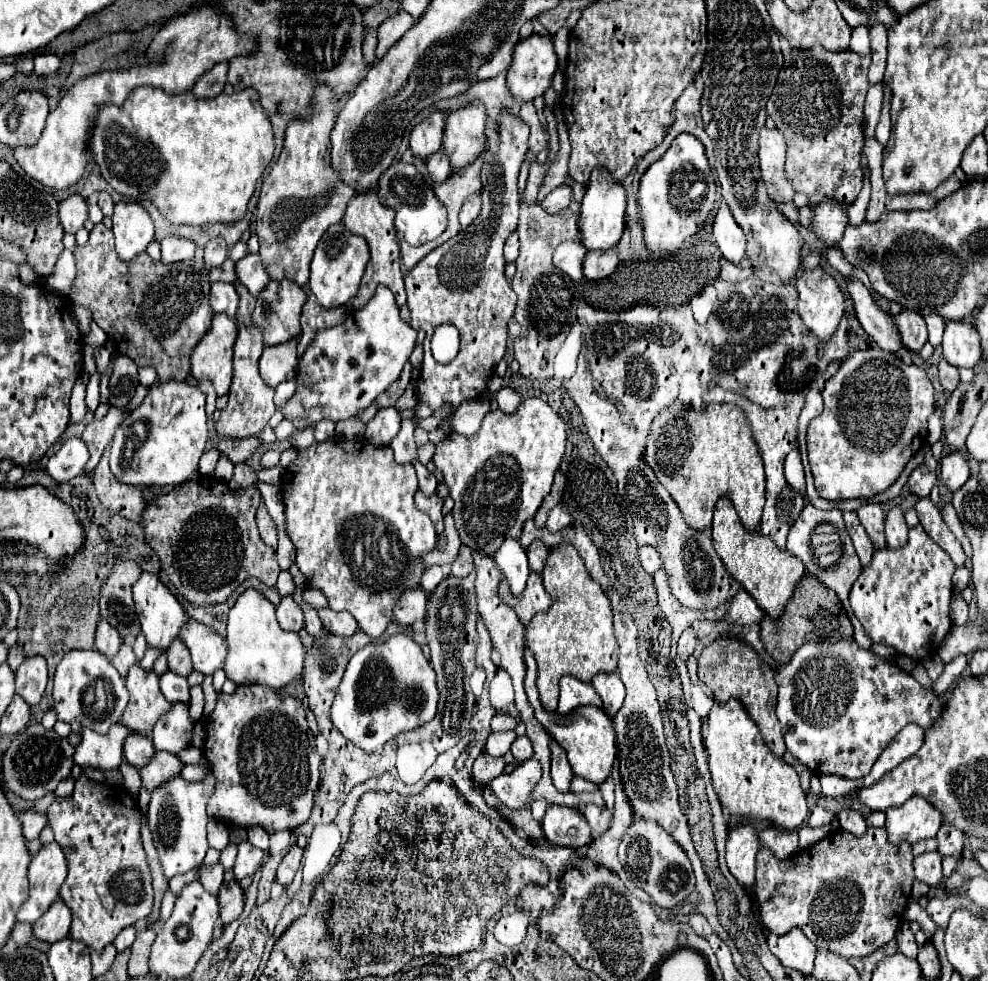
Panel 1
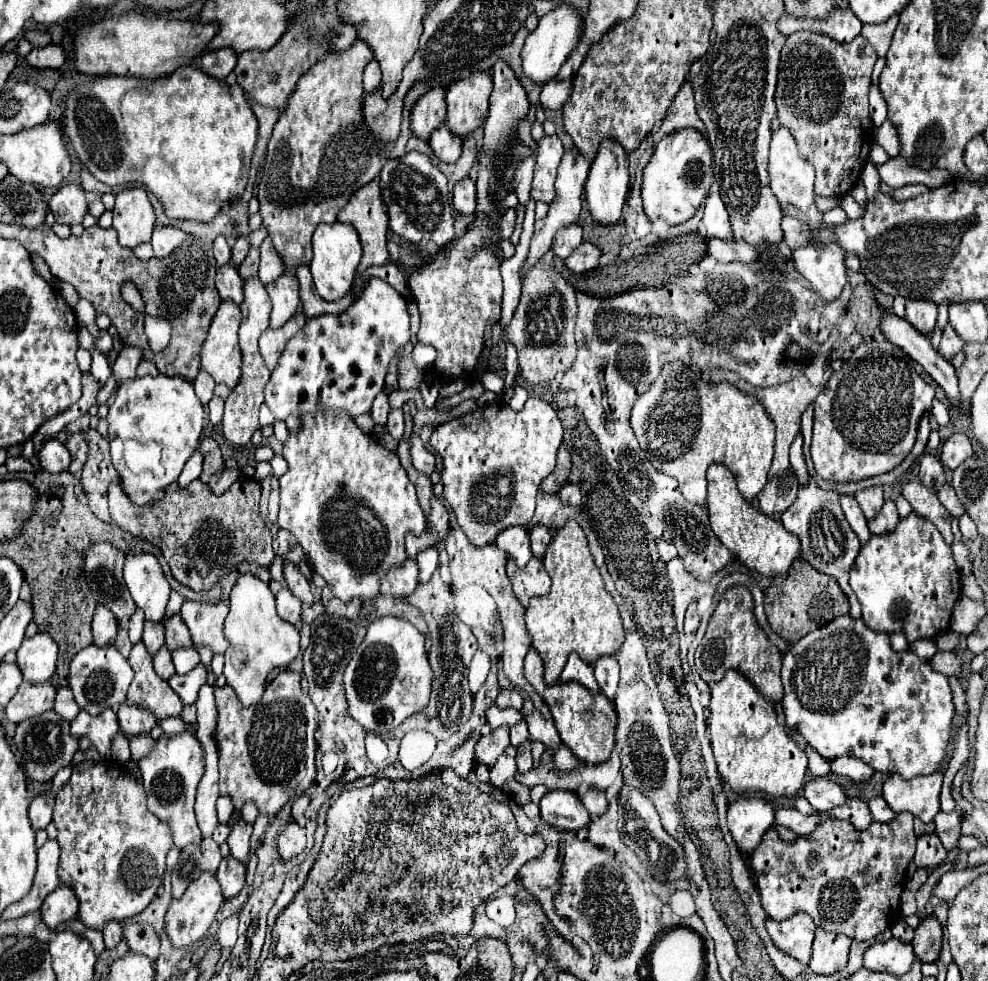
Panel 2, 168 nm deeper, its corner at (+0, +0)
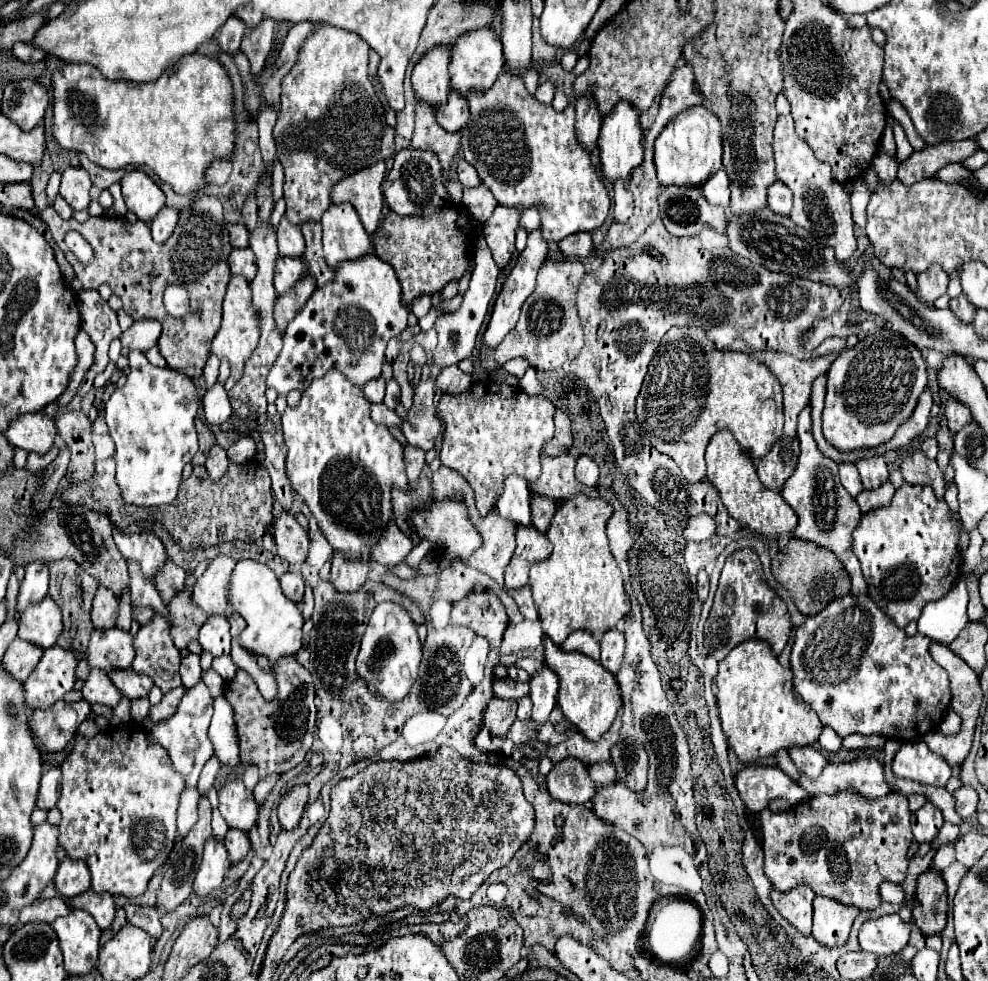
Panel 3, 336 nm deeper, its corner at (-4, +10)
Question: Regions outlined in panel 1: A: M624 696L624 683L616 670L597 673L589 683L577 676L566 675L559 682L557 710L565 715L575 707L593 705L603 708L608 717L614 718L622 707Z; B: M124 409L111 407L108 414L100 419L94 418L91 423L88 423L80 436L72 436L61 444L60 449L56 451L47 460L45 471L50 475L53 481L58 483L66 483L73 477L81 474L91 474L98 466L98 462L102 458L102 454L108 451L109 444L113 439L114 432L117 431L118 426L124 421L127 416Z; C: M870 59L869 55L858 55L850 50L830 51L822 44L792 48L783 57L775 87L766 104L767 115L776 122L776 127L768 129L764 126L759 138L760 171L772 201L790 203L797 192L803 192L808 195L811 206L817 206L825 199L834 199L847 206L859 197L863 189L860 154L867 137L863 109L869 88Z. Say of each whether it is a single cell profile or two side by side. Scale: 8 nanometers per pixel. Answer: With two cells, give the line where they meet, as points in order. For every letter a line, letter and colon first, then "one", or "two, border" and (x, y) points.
A: two, border (591, 682), (590, 684), (600, 697), (602, 707)
B: two, border (80, 436), (88, 452), (87, 460), (83, 465), (84, 473)
C: two, border (775, 128), (785, 138), (786, 159), (784, 161), (784, 171), (786, 178), (796, 192)

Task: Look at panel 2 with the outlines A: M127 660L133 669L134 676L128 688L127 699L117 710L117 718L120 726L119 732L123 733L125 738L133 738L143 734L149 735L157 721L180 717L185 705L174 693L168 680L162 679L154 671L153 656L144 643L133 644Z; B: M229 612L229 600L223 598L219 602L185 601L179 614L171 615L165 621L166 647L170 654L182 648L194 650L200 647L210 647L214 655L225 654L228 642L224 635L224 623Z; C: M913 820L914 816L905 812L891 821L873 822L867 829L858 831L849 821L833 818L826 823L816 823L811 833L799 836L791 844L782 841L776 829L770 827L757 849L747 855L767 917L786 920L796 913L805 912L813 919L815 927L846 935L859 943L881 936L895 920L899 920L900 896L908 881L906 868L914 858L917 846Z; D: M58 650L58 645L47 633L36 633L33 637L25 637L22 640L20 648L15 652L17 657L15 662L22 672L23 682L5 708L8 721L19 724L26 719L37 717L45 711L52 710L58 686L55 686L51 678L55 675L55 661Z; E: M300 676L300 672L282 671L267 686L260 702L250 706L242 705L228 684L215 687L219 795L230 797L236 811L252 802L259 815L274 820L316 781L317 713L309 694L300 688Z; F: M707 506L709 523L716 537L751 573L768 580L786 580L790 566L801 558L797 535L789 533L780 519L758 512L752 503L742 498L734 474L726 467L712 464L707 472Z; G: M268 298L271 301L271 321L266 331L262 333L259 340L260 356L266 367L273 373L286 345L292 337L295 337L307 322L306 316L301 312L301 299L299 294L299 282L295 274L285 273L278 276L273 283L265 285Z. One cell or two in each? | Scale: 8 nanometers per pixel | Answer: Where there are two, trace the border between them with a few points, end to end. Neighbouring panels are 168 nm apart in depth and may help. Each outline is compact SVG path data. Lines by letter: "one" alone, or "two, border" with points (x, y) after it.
A: two, border (124, 702), (144, 707), (157, 720)
B: two, border (179, 613), (181, 621), (189, 633), (193, 647)
C: one
D: two, border (51, 679), (38, 683), (23, 681)
E: one
F: one
G: two, border (300, 312), (294, 314), (281, 327), (269, 327)

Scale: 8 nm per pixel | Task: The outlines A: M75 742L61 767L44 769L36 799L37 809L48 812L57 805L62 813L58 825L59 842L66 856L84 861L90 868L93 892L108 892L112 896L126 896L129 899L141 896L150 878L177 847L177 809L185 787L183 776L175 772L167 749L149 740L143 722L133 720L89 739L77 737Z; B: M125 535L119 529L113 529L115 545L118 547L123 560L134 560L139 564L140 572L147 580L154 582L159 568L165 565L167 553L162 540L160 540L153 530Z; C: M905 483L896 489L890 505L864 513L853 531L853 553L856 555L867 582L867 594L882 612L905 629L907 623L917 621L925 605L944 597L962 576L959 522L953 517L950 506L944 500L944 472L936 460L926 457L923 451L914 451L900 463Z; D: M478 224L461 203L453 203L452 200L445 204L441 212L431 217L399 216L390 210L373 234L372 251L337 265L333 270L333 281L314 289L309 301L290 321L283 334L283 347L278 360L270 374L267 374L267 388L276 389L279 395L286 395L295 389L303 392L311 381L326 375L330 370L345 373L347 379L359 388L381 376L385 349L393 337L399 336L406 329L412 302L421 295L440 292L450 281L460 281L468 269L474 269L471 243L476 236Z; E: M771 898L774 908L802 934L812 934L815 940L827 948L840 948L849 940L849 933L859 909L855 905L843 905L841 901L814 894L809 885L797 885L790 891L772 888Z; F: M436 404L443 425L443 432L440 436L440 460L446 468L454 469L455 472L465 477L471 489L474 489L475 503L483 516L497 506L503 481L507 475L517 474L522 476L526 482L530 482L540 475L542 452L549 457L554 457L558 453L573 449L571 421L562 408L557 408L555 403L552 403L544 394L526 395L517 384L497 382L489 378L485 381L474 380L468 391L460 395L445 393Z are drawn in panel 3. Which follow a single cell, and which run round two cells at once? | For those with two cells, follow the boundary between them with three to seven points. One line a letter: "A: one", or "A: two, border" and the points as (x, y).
A: two, border (61, 767), (60, 786), (57, 804)
B: one
C: two, border (905, 483), (926, 484), (942, 498)
D: two, border (372, 250), (393, 269), (400, 287), (400, 298), (408, 308)
E: two, border (815, 894), (811, 902), (811, 933)
F: two, border (557, 408), (554, 411), (553, 435), (543, 445), (543, 451)

